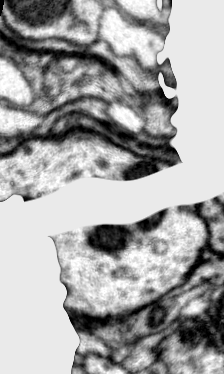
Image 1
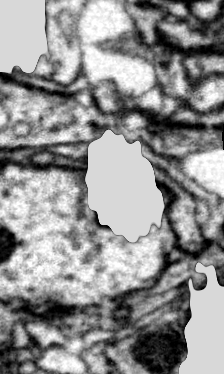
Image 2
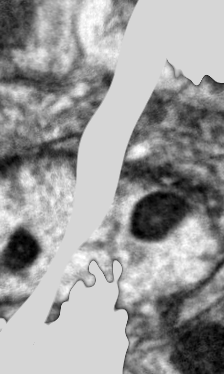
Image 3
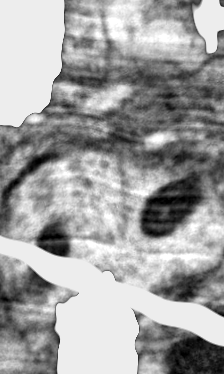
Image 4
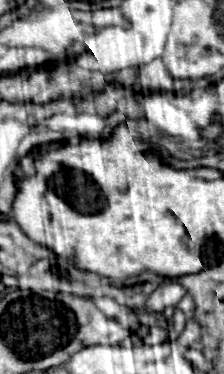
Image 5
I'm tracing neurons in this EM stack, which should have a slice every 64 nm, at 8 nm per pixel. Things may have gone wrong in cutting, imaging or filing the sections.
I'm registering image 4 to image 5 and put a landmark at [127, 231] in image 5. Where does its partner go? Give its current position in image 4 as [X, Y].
[123, 250]

